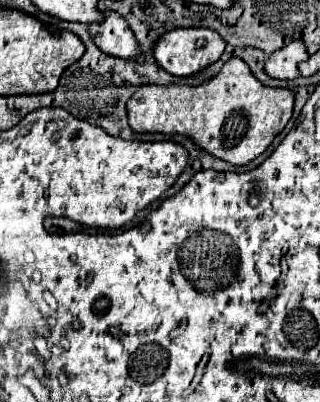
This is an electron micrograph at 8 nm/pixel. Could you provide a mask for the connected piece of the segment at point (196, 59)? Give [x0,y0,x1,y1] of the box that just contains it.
[153,28,225,76]

